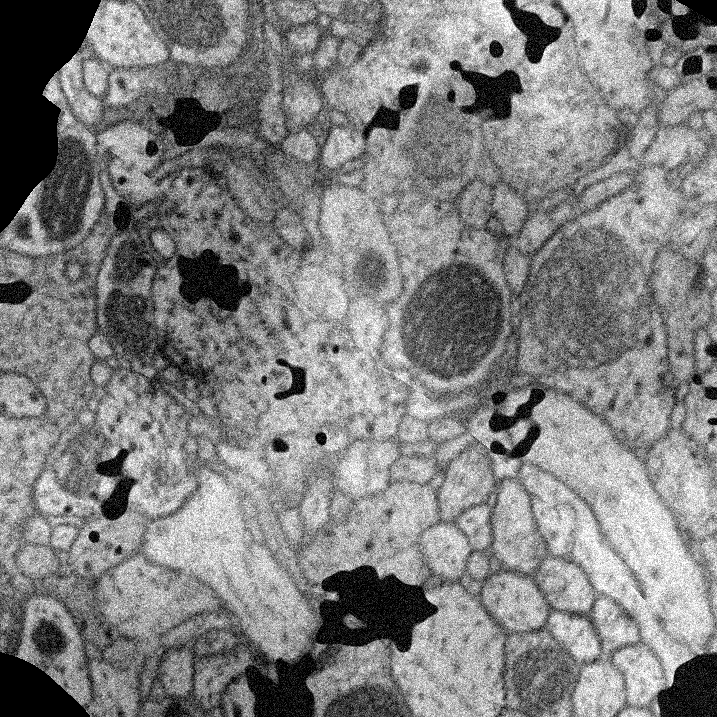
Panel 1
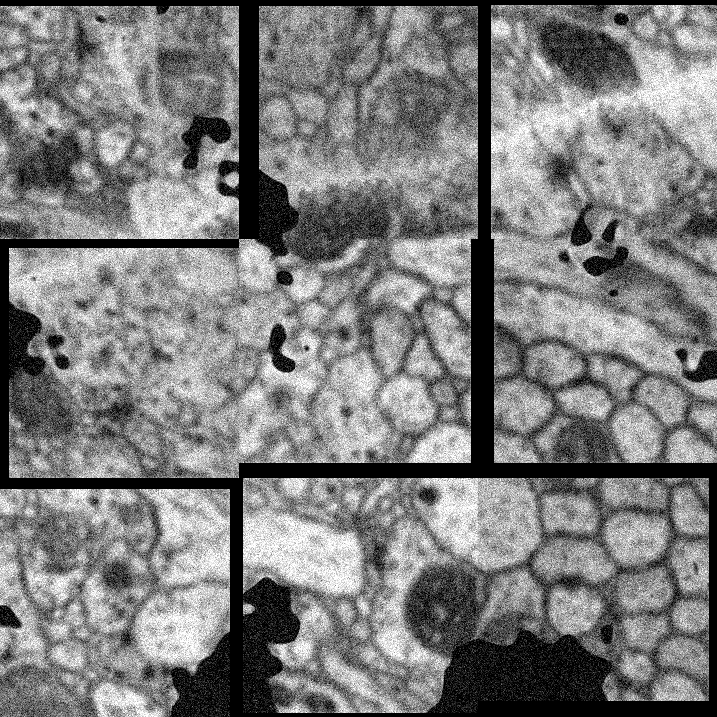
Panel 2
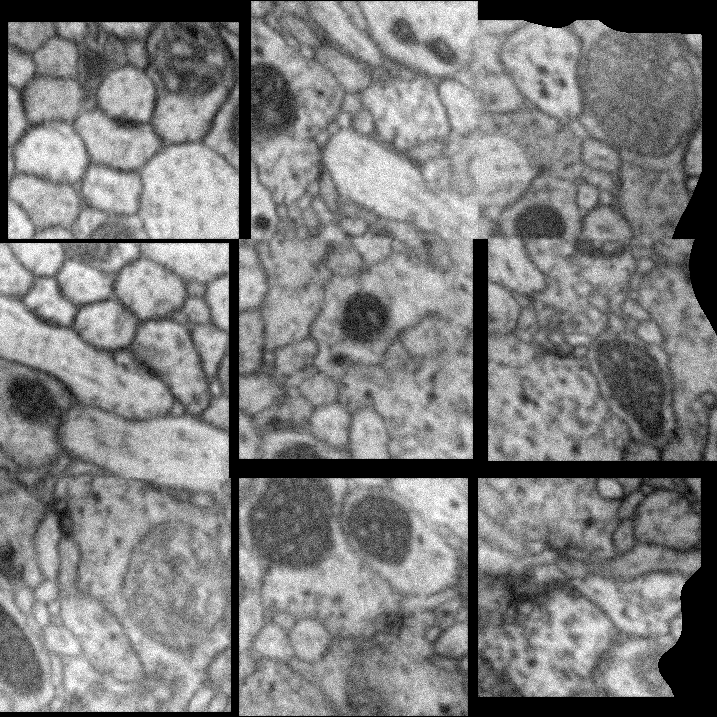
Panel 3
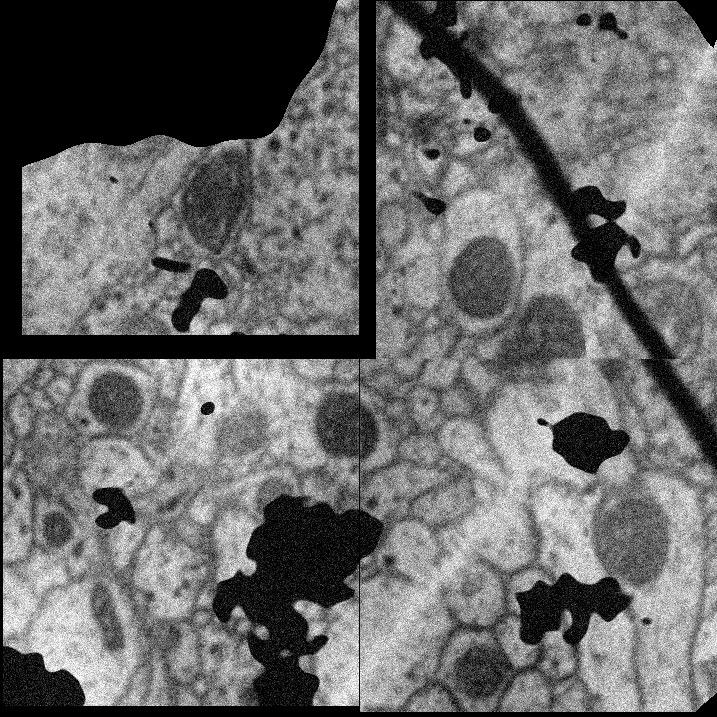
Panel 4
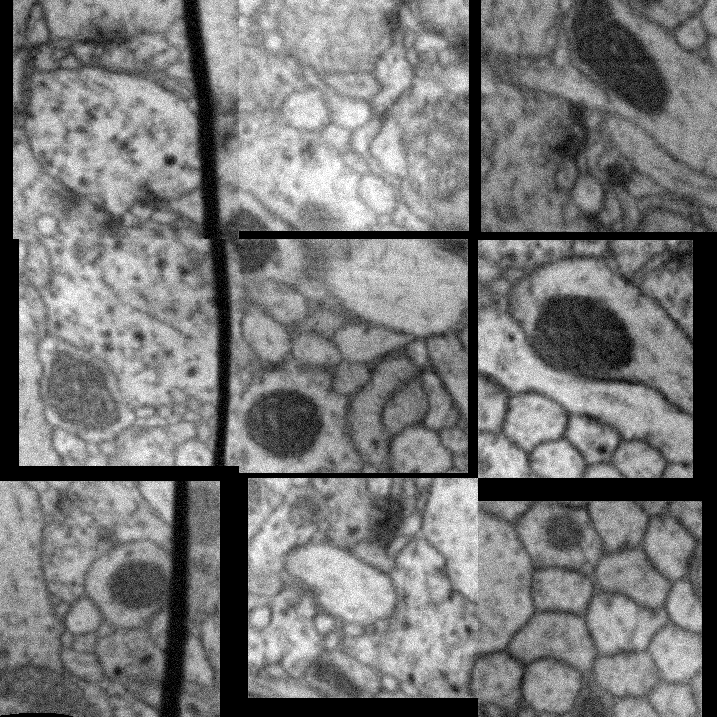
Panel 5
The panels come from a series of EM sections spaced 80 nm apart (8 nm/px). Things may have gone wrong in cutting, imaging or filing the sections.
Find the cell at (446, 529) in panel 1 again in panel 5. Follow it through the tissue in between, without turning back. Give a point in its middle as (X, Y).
(418, 457)

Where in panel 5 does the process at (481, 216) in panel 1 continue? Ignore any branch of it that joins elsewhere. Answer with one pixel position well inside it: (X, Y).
(308, 111)

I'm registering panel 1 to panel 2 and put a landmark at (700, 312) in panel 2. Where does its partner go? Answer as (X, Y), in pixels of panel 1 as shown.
(698, 606)

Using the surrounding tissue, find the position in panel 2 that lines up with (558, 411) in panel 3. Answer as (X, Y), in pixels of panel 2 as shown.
(105, 356)

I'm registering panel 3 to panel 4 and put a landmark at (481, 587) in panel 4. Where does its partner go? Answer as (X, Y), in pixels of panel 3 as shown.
(146, 294)

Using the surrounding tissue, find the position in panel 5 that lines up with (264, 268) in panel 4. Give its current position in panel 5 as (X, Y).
(164, 395)

